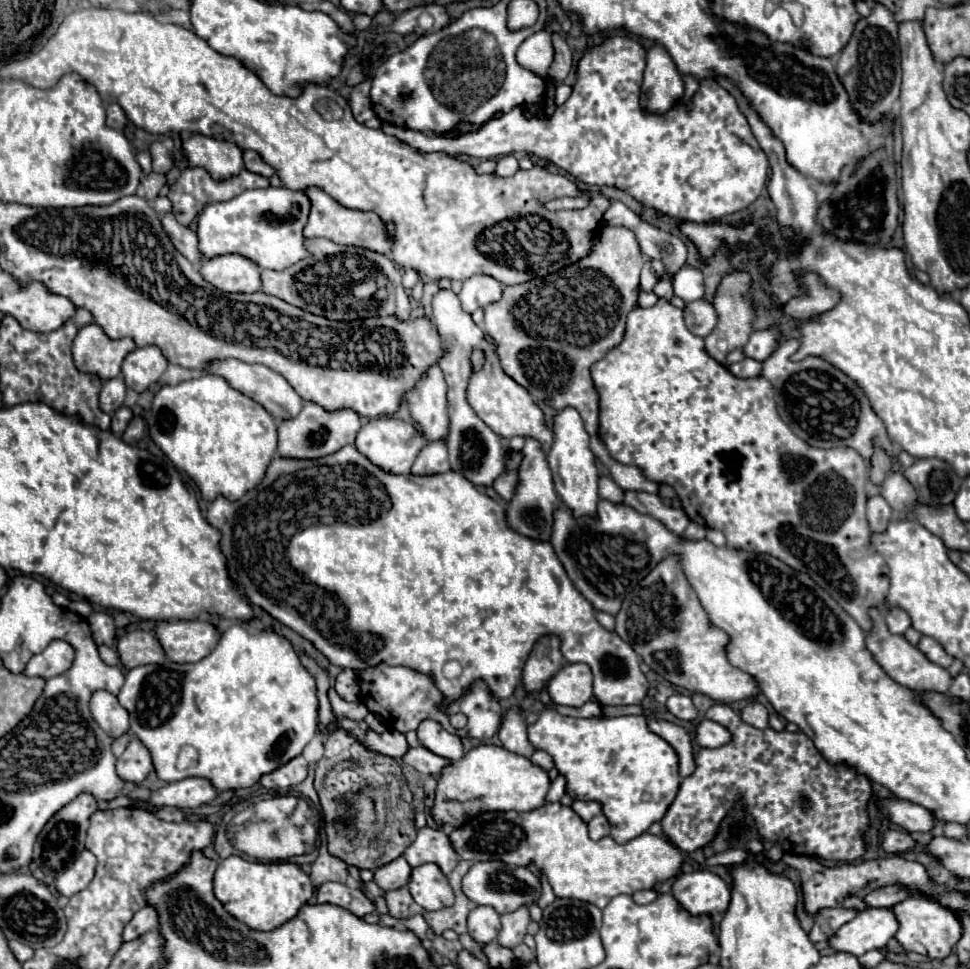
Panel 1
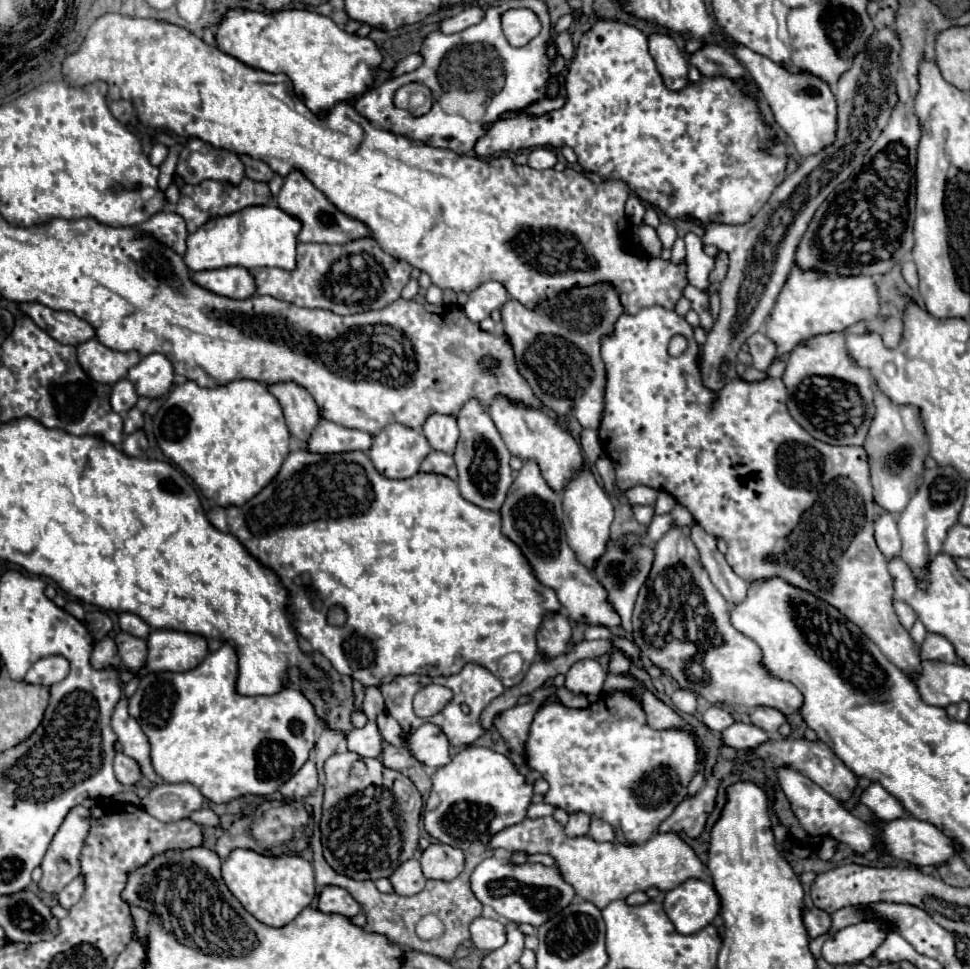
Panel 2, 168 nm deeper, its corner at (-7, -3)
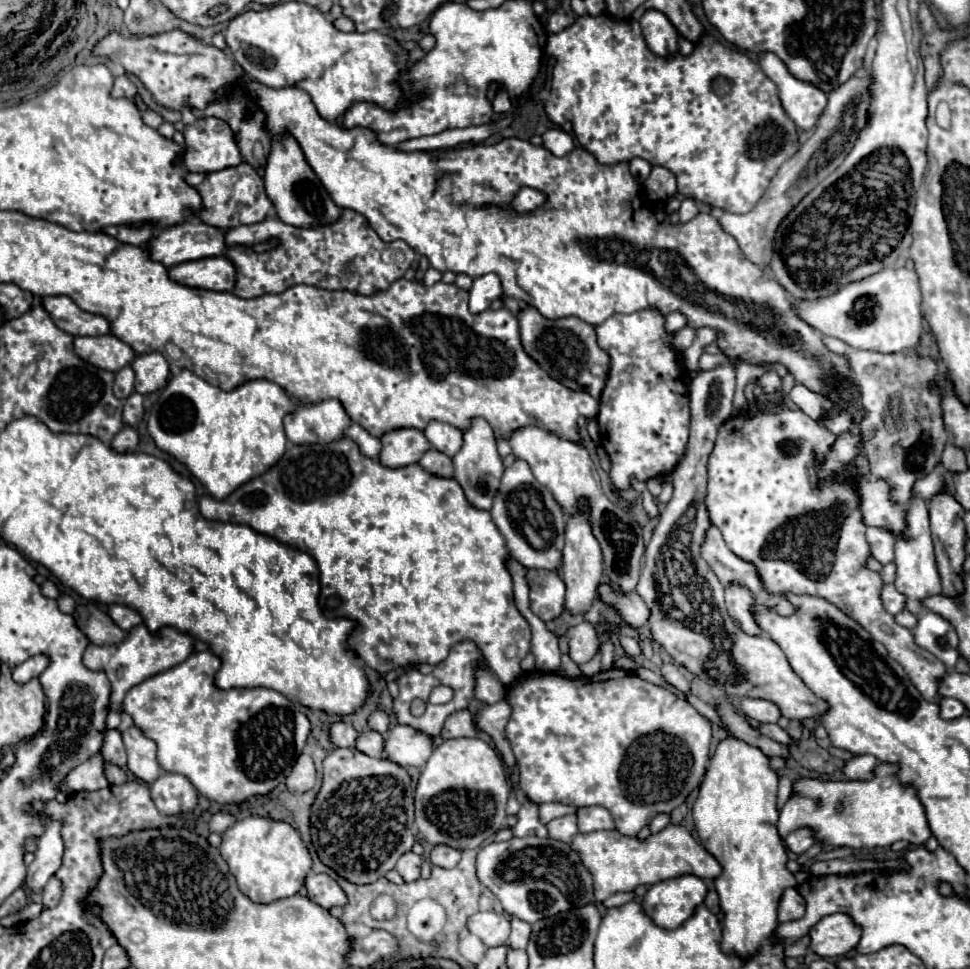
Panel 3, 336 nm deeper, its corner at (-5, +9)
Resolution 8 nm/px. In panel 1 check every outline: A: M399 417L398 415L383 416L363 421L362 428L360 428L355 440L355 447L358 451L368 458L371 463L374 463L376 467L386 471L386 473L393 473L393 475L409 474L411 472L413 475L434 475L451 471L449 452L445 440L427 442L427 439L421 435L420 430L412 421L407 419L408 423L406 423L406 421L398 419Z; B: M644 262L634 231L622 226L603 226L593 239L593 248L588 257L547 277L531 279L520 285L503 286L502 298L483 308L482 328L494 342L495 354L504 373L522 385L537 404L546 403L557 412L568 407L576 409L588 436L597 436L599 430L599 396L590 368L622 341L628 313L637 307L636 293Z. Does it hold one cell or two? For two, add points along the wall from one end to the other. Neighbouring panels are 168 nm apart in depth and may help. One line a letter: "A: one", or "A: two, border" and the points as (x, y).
A: two, border (427, 442), (417, 452), (410, 467), (411, 471)
B: one

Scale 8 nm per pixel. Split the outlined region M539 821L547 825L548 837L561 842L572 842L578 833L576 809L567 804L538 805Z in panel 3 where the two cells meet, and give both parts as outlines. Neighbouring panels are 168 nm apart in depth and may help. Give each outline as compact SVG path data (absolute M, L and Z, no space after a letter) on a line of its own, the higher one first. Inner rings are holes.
M555 802L538 805L539 821L541 821L543 824L549 824L549 822L555 818L568 816L573 813L576 813L575 807L567 804Z
M576 813L555 818L546 825L548 837L561 842L572 842L578 833Z

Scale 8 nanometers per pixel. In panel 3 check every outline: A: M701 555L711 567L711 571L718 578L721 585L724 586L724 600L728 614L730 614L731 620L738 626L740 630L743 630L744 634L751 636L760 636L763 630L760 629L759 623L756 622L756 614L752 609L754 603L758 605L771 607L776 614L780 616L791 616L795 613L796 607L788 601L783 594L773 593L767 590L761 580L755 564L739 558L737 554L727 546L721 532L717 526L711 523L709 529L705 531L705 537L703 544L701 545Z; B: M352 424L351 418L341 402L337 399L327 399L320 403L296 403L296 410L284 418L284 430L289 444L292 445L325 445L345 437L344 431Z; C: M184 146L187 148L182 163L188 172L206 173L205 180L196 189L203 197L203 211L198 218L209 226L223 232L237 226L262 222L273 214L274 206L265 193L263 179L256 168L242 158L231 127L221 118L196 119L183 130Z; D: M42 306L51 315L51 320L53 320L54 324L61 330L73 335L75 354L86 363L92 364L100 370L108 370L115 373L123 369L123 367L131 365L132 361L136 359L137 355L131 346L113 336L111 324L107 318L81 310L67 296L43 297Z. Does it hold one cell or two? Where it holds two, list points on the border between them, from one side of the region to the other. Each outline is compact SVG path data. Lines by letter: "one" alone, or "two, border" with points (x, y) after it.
A: two, border (724, 587), (730, 583), (742, 585), (750, 593), (753, 603)
B: one
C: two, border (243, 161), (237, 165), (206, 173)
D: two, border (111, 333), (77, 335), (74, 337)

